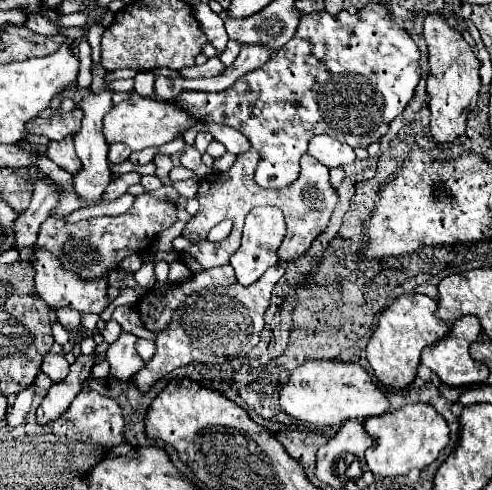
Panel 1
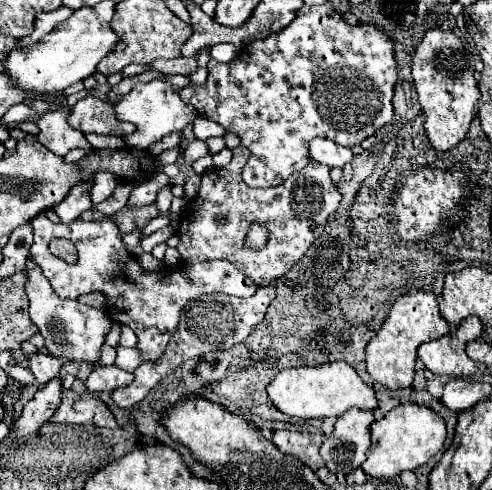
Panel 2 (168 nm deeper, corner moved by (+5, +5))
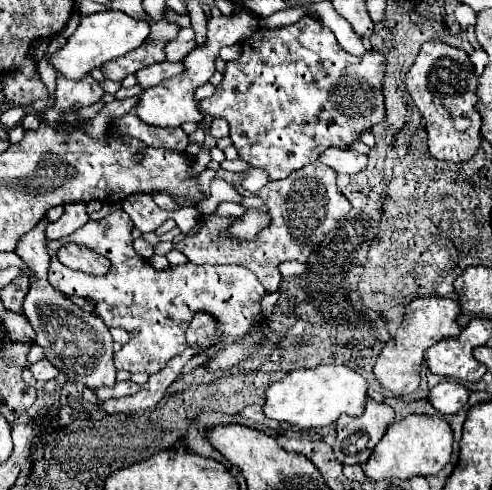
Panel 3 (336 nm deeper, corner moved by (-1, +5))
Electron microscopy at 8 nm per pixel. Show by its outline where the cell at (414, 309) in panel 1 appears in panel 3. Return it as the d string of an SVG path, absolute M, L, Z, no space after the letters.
M430 296L430 298L416 298L406 306L404 322L398 328L396 336L382 348L376 364L374 364L374 376L378 382L390 390L394 396L404 396L416 392L420 384L420 368L424 360L424 352L444 340L460 334L460 326L456 324L456 318L460 314L460 304L452 298L442 296Z

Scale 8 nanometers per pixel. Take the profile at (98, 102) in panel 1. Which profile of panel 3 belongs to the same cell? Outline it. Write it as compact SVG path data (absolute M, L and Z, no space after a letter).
M66 204L64 214L56 222L48 224L46 236L48 236L48 240L64 238L64 236L72 234L76 228L84 226L88 220L90 218L86 214L86 204Z

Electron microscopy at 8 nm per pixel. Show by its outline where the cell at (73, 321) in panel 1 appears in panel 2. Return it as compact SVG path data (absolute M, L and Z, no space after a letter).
M28 260L28 284L26 292L30 298L30 318L40 328L40 334L46 338L46 348L52 356L60 360L88 360L98 364L98 352L104 344L104 334L110 330L112 320L104 310L96 310L78 300L60 300L48 280L40 274L40 268Z

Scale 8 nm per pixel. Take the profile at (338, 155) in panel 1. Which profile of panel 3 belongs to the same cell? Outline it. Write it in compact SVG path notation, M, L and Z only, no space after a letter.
M328 148L320 158L322 164L334 168L338 174L358 174L366 166L366 154L358 154L354 150Z

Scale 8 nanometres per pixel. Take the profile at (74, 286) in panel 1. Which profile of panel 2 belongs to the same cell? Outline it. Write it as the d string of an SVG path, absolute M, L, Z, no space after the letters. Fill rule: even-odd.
M44 212L32 220L34 226L34 244L30 248L32 260L40 266L42 274L52 284L54 292L60 298L78 298L88 292L104 292L108 296L109 307L106 312L112 321L129 326L138 336L138 346L142 346L144 360L156 360L162 356L168 340L172 338L178 322L180 310L192 298L198 298L204 292L226 292L232 296L252 296L256 284L246 278L232 262L212 260L200 264L186 264L182 268L162 268L158 272L144 272L138 260L124 248L122 236L114 222L82 222L72 224L52 224ZM52 238L70 238L78 246L78 260L74 264L64 262L48 250ZM116 315L117 320L116 321ZM132 320L132 321L130 321ZM160 342L160 352L158 352ZM154 352L154 354L152 354Z

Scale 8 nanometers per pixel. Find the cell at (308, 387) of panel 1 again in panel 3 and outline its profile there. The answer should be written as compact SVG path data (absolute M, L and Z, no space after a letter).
M318 366L312 370L288 372L266 390L264 416L288 422L298 428L322 428L334 424L342 414L360 416L366 406L368 382L346 366Z

